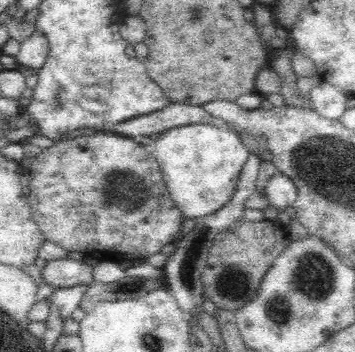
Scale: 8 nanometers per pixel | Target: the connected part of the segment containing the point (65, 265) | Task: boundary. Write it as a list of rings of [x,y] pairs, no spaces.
[[[71,258],[50,259],[40,268],[48,284],[60,287],[74,287],[93,283],[92,266]]]

